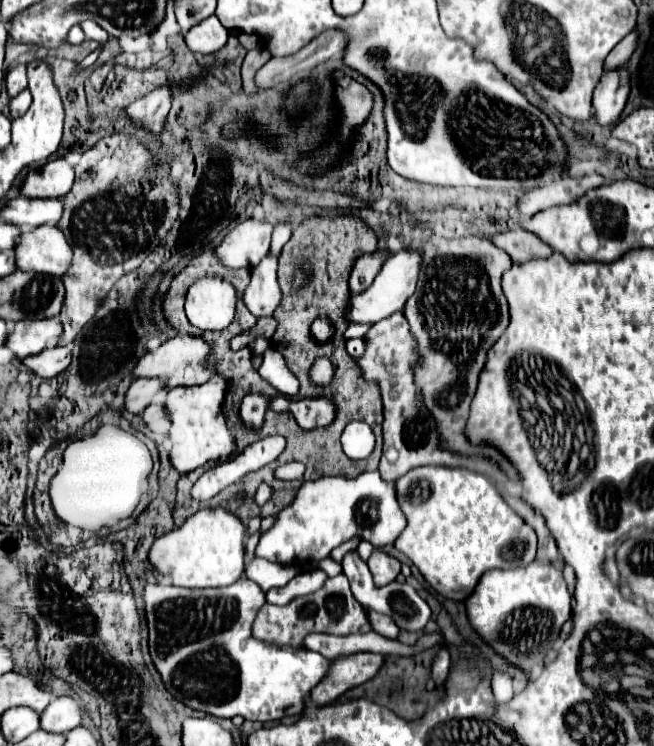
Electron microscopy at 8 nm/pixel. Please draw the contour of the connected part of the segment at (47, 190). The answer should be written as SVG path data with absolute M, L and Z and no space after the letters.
M56 159L30 171L20 185L20 193L24 197L64 197L72 183L74 169L64 159Z

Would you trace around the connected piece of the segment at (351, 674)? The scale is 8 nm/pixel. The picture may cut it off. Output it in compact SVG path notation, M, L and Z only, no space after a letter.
M354 653L332 661L326 679L310 691L310 701L314 701L314 705L328 705L348 689L372 679L384 661L380 653Z

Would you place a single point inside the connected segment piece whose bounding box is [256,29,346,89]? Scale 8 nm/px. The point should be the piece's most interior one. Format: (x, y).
(279, 70)

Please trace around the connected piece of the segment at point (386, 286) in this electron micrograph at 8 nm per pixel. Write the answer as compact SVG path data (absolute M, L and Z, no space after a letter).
M404 247L400 249L398 253L394 253L384 265L382 265L382 271L376 275L374 283L350 297L350 307L346 307L346 321L348 323L368 323L368 325L374 325L378 323L380 319L386 319L390 317L392 313L400 311L406 303L406 299L414 293L414 287L416 287L416 277L418 277L418 269L420 269L420 261L422 261L422 255L418 249L410 249L410 247Z

